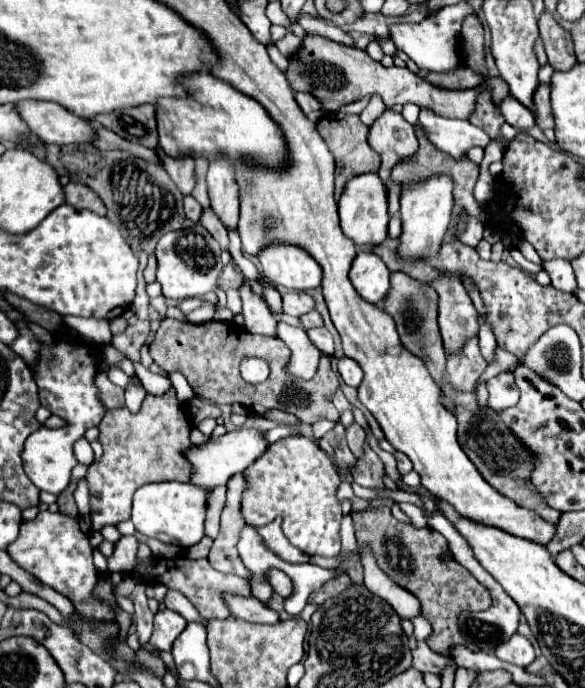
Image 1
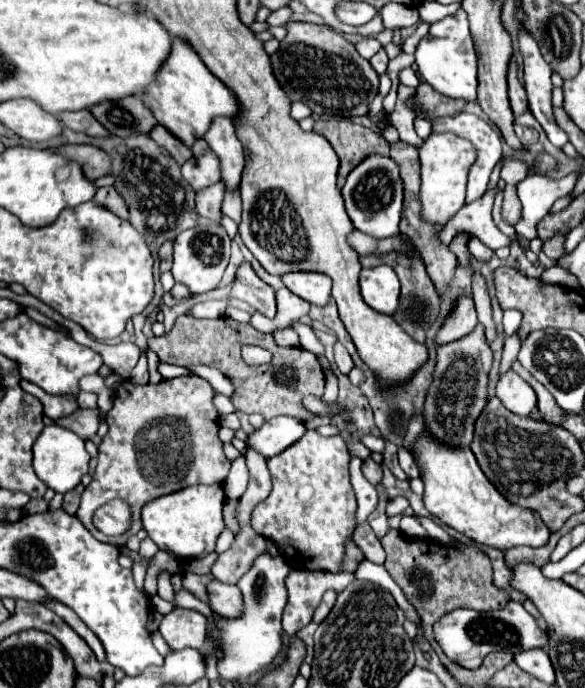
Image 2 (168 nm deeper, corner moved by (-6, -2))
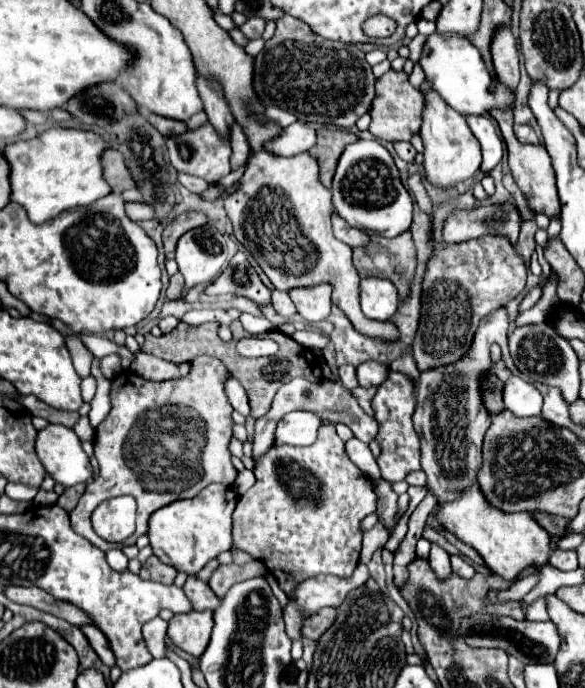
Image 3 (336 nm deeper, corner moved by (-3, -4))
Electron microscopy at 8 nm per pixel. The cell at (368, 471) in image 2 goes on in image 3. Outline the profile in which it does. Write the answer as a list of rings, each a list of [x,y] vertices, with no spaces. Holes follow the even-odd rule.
[[[375,480],[375,494],[377,494],[377,516],[391,534],[395,528],[395,516],[399,510],[397,494],[391,490],[391,484],[385,480]]]

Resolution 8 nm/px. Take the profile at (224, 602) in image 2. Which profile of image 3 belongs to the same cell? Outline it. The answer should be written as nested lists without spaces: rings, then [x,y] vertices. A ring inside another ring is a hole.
[[[195,576],[187,578],[187,582],[183,586],[183,592],[191,600],[193,610],[215,610],[221,604],[221,600],[213,594],[213,590],[209,588],[209,584],[201,582]]]

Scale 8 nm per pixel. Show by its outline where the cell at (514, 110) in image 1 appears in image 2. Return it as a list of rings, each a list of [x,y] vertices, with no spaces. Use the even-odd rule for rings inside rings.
[[[510,62],[510,72],[508,72],[508,92],[510,92],[510,106],[514,116],[522,116],[524,112],[528,112],[528,102],[526,102],[526,92],[524,86],[520,84],[518,76],[516,76],[516,64]]]

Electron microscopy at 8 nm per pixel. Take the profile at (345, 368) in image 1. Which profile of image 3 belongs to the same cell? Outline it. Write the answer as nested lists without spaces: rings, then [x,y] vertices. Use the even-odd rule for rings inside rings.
[[[367,360],[357,366],[357,378],[359,386],[371,388],[371,386],[381,386],[389,376],[389,366],[381,364],[377,360]]]

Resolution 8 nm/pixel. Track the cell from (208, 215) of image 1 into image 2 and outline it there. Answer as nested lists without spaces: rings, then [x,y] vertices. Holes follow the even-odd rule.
[[[218,182],[212,188],[206,188],[200,196],[196,196],[196,212],[208,220],[216,220],[218,224],[222,224],[222,200],[224,190]]]

